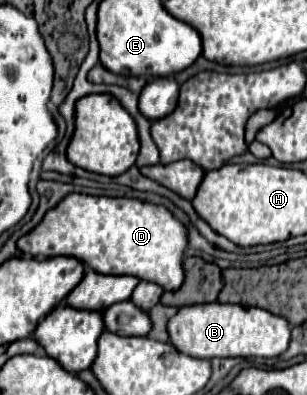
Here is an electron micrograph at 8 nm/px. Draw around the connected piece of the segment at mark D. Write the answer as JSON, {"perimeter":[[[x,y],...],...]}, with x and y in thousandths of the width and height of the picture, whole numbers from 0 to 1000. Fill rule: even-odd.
{"perimeter":[[[225,489],[140,544],[114,580],[55,610],[55,625],[101,651],[244,651],[316,691],[433,696],[459,711],[511,716],[537,737],[577,737],[596,716],[609,585],[524,519],[453,504]]]}

